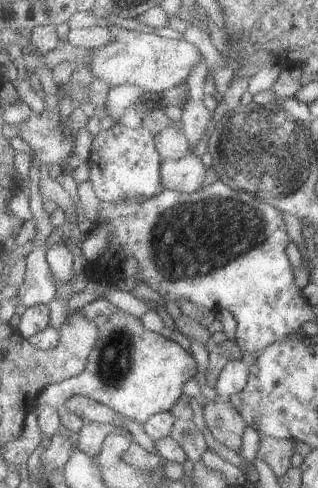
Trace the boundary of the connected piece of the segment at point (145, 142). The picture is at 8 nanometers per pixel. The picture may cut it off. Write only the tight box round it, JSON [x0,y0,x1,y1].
[89,123,165,204]

